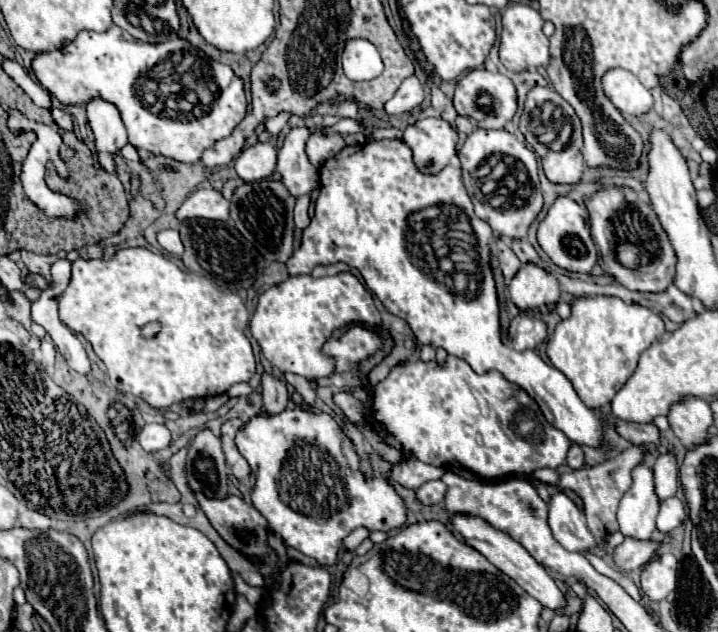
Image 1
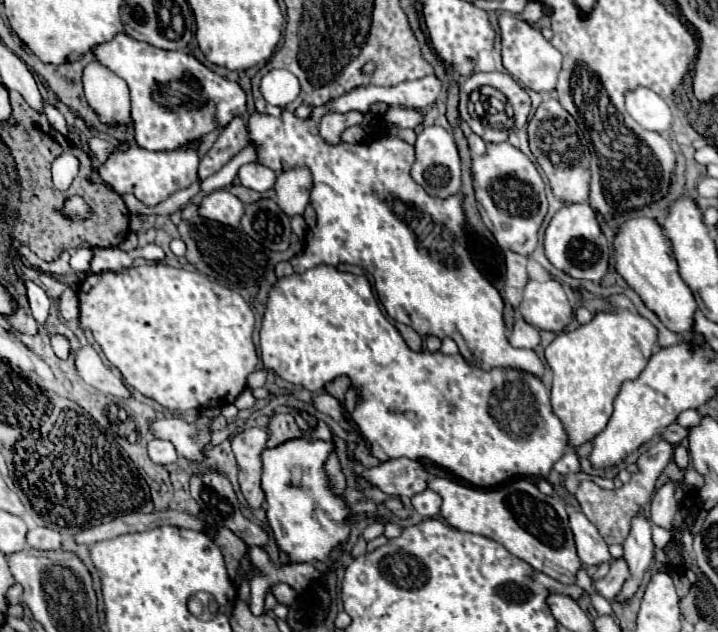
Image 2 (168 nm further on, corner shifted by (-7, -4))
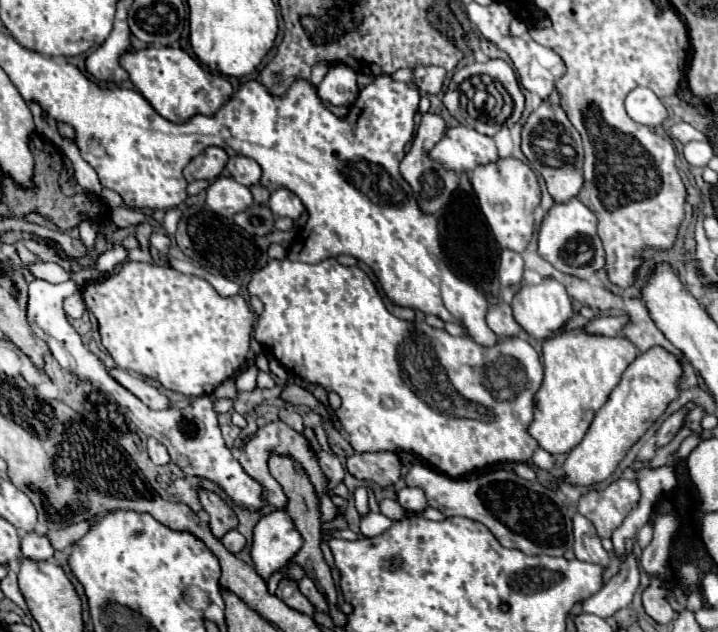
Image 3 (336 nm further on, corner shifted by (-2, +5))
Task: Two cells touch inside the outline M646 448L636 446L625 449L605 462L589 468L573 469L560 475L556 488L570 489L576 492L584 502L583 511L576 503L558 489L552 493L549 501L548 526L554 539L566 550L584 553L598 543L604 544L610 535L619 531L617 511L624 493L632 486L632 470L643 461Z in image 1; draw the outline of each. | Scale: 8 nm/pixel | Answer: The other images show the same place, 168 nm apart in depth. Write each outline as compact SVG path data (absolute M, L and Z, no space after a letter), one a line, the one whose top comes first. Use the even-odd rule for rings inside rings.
M633 445L596 466L573 469L572 472L560 475L556 488L570 489L580 496L584 502L583 514L585 514L588 529L597 543L606 543L610 535L619 531L617 521L619 502L632 486L632 470L643 461L645 450L644 446Z
M558 489L549 501L548 526L554 539L566 550L584 553L598 543L587 526L585 514L576 503Z

